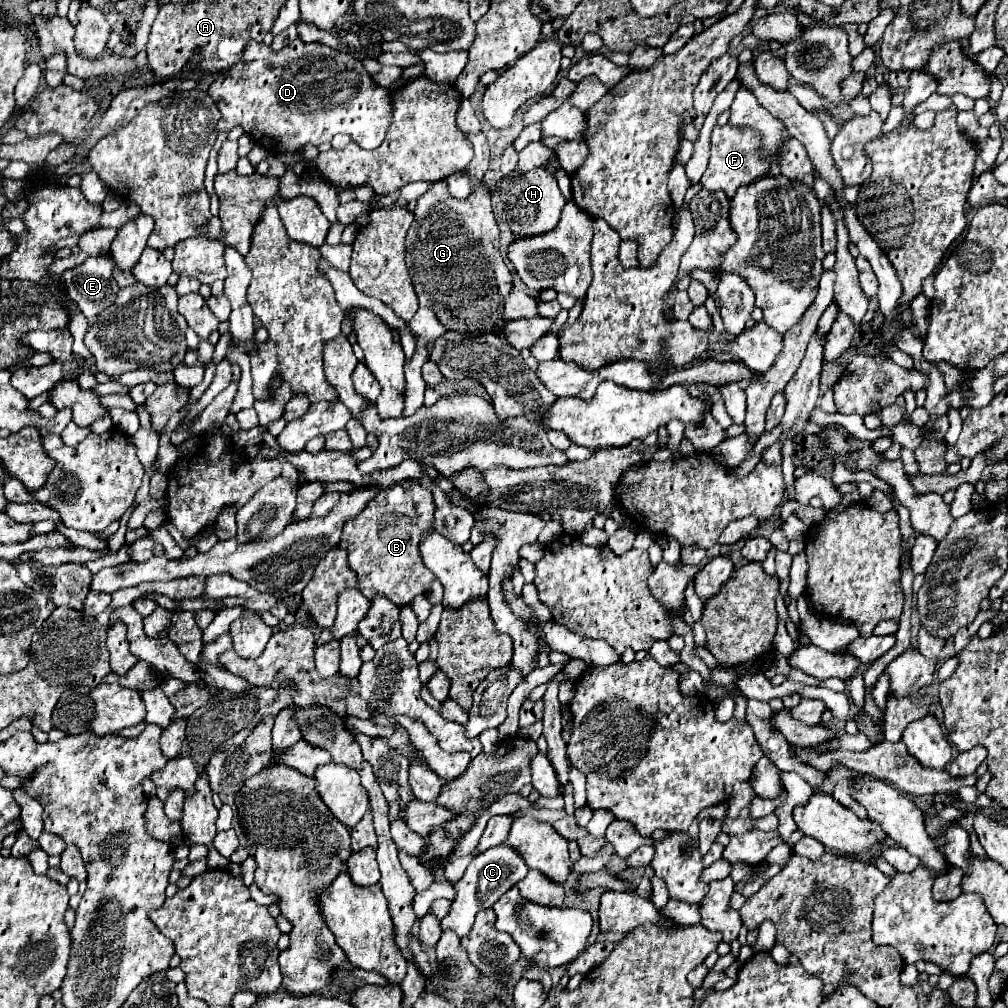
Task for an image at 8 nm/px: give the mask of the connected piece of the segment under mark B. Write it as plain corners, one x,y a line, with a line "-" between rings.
402,480
394,488
384,488
360,516
344,524
340,546
348,550
348,564
356,572
360,592
366,598
386,596
402,608
430,588
436,576
422,564
418,548
422,536
434,528
434,508
434,498
428,488

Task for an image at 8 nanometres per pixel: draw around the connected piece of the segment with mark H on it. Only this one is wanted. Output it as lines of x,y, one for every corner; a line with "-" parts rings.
534,168
530,172
514,170
510,176
502,180
500,188
504,212
514,236
536,236
540,232
552,232
558,226
562,208
566,206
566,198
562,196
558,182
552,174
544,172
542,168

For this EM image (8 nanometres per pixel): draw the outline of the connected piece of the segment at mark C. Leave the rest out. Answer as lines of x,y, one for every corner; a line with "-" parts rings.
500,844
494,848
488,848
486,852
480,852
468,866
468,870
464,872
464,876
454,884
456,896
450,904
448,914
440,920
442,930
452,930
456,932
460,938
466,936
466,932
470,932
472,924
474,924
474,916
478,910
482,908
490,908
506,890
510,890
518,880
522,880
528,874
528,868
524,864
524,860
520,858
520,854
508,846
508,844

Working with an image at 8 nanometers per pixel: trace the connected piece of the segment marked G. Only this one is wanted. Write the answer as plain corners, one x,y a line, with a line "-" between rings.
440,180
418,200
414,210
414,226
406,236
406,266
420,306
434,308
434,312
438,312
438,320
446,324
446,330
502,332
506,326
502,304
512,292
512,276
500,254
500,230
492,214
490,192
482,182
474,184
474,190
466,200
454,200
446,192
446,182

